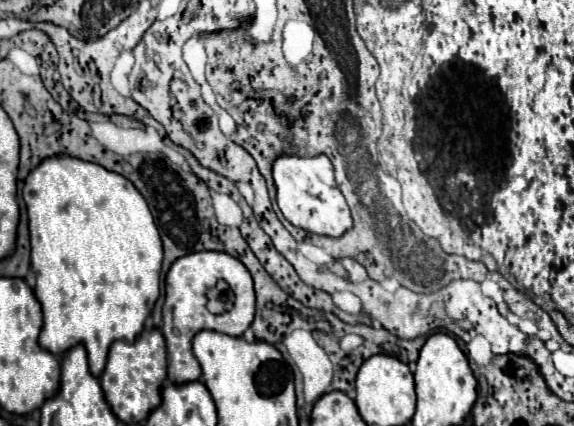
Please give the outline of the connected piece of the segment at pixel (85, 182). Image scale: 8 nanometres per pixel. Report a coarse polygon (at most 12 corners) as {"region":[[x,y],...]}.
{"region":[[66,155],[26,177],[38,343],[92,375],[160,295],[126,177]]}

